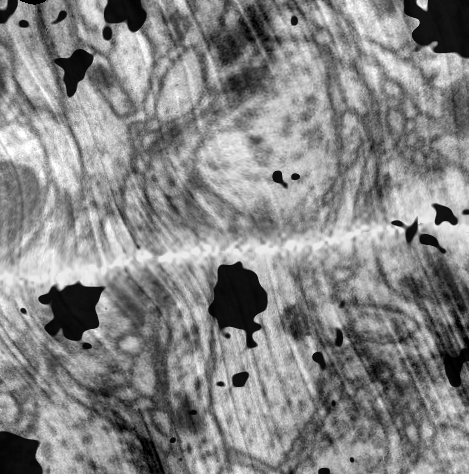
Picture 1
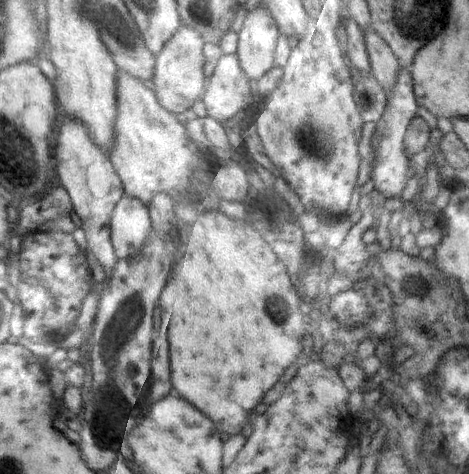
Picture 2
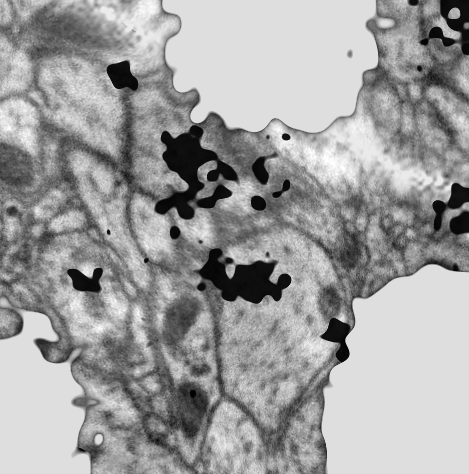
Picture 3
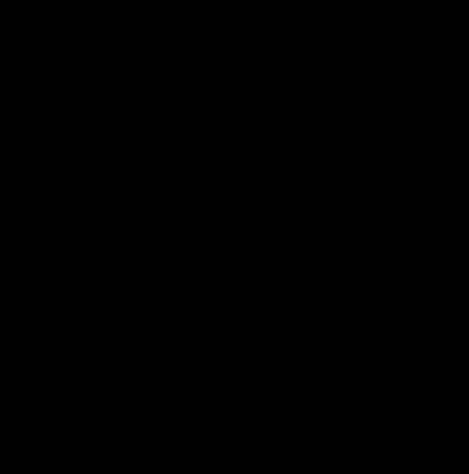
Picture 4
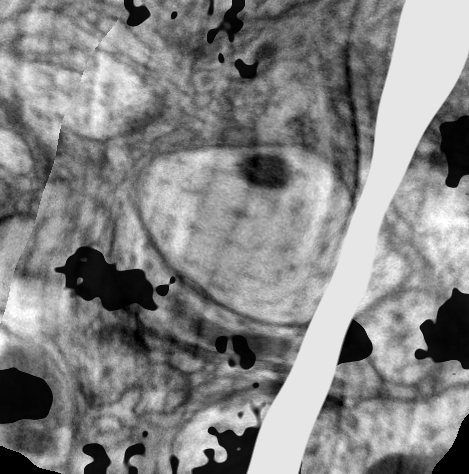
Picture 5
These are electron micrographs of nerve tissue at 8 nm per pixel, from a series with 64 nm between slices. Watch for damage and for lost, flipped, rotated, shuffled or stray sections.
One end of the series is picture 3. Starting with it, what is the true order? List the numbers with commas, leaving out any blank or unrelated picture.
3, 2, 5, 1

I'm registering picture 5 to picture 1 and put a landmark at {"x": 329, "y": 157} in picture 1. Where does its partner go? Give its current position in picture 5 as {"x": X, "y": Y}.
{"x": 106, "y": 61}

